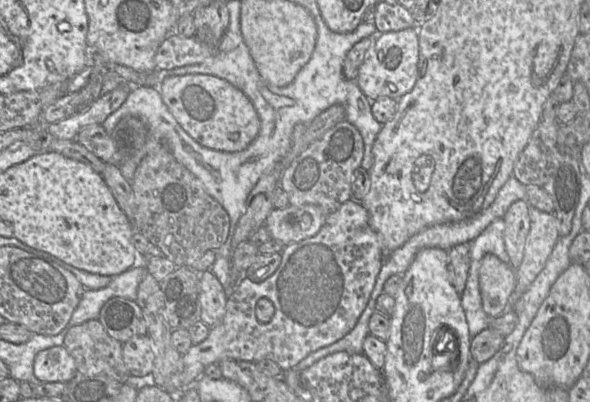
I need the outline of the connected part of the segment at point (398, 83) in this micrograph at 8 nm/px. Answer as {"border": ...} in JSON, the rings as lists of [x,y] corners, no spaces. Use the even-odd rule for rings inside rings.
{"border":[[[417,27],[379,33],[359,68],[356,83],[370,100],[392,98],[398,100],[410,92],[418,78],[419,38]]]}

